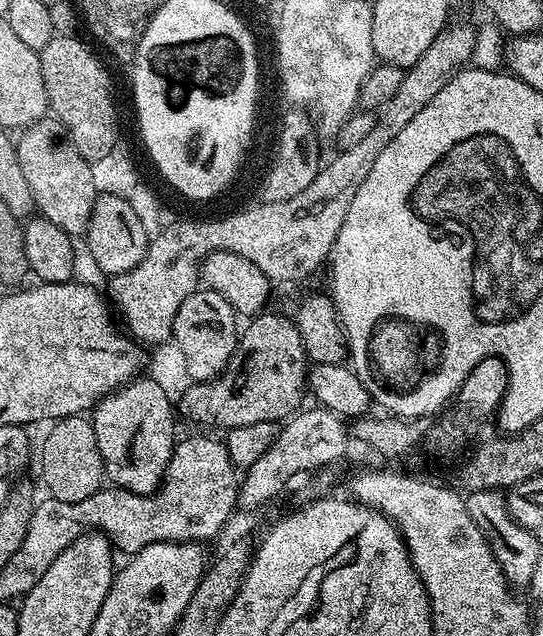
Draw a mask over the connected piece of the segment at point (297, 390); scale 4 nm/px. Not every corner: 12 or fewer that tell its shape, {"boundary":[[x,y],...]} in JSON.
{"boundary":[[290,317],[244,325],[221,375],[185,408],[222,430],[284,421],[306,403],[309,359]]}

